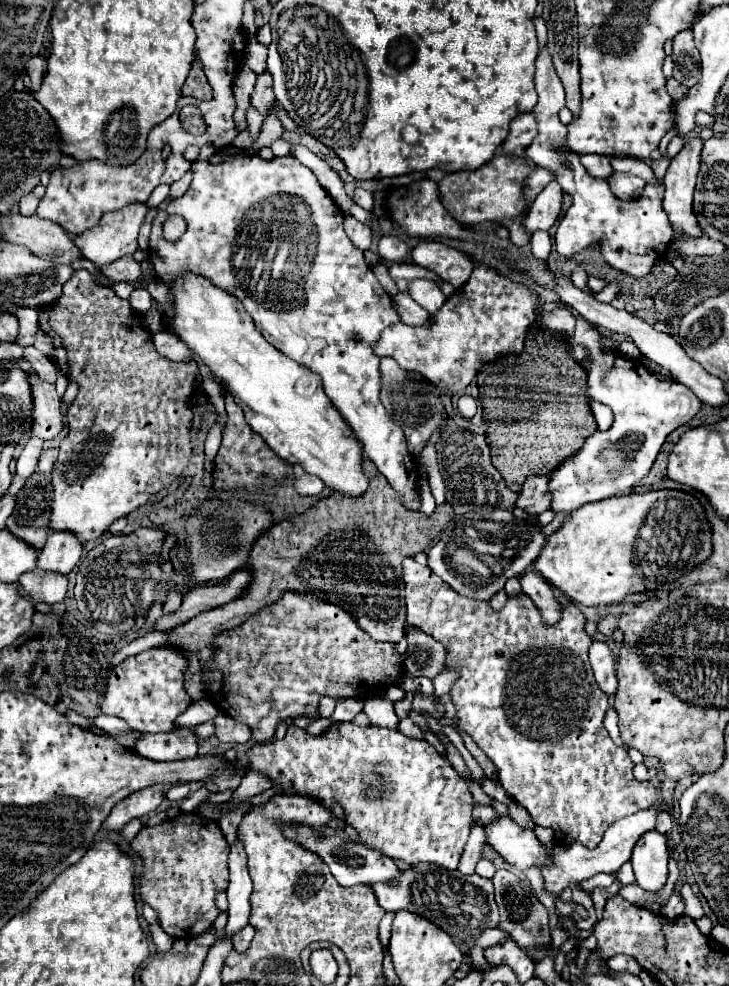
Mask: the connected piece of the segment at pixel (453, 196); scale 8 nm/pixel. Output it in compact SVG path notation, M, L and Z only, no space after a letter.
M495 154L487 164L477 170L463 170L447 174L439 182L441 200L447 212L465 226L475 226L487 220L515 220L527 208L525 182L537 166L523 156Z

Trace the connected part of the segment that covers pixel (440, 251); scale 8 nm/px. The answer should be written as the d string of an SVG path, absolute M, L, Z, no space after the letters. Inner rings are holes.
M425 240L417 244L411 250L411 258L415 264L433 270L437 276L441 276L445 282L449 282L455 288L461 288L469 280L469 274L475 268L473 256L465 254L455 246L435 240Z

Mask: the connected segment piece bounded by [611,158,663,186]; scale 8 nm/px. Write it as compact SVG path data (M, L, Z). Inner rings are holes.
M613 158L611 160L615 172L627 172L627 174L633 174L633 176L641 176L647 184L657 184L661 186L663 180L655 176L655 172L651 170L651 166L643 160L635 160L635 158Z

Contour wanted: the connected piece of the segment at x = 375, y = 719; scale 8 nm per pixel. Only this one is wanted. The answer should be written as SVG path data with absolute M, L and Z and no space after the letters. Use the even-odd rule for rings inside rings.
M373 696L365 700L365 714L369 716L373 726L383 726L383 728L397 728L399 718L395 714L393 702L383 700L381 696Z

